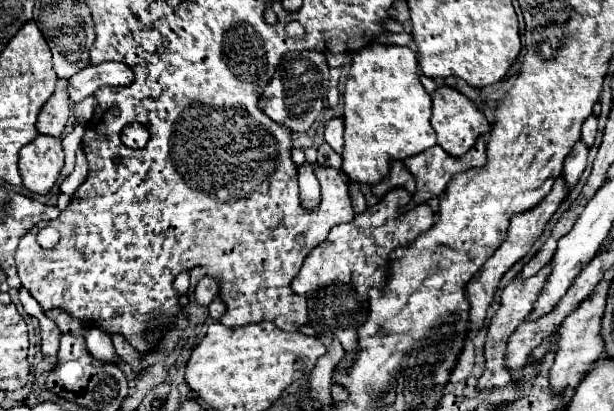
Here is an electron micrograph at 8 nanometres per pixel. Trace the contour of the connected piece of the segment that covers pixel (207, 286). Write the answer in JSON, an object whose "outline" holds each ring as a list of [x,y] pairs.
{"outline":[[[205,276],[205,278],[199,280],[199,284],[195,288],[195,302],[201,304],[201,306],[207,306],[207,304],[211,304],[217,298],[217,294],[219,294],[217,282],[213,278]]]}

